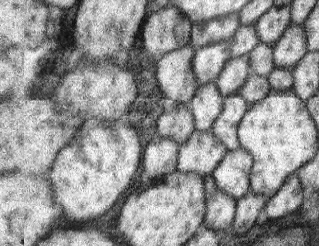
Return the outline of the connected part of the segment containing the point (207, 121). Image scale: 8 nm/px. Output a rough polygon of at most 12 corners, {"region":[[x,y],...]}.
{"region":[[217,82],[200,87],[189,106],[198,129],[212,131],[227,107]]}

